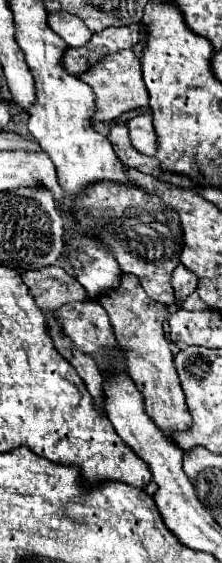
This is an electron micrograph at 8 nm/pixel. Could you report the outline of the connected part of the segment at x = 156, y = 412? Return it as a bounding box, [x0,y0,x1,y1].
[103,273,191,441]

